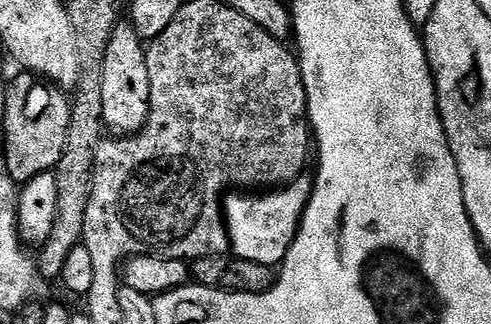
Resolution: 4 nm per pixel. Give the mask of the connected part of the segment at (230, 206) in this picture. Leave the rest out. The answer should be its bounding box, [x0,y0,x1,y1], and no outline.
[223,177,312,268]

